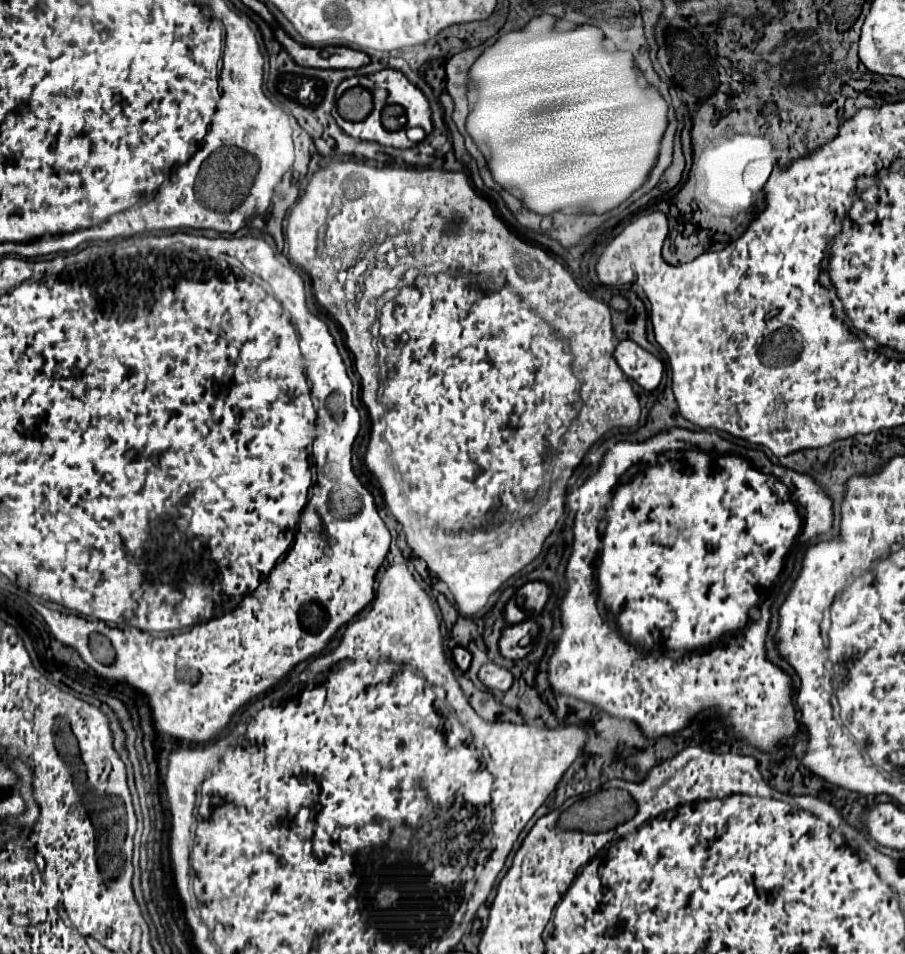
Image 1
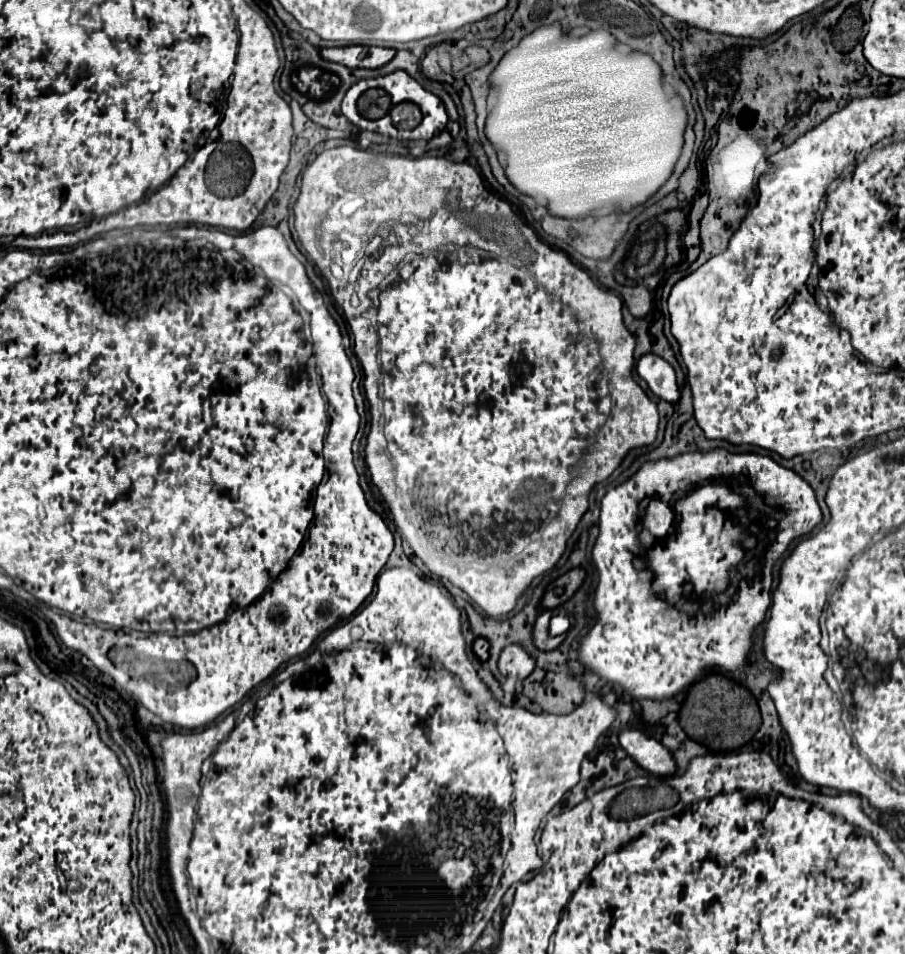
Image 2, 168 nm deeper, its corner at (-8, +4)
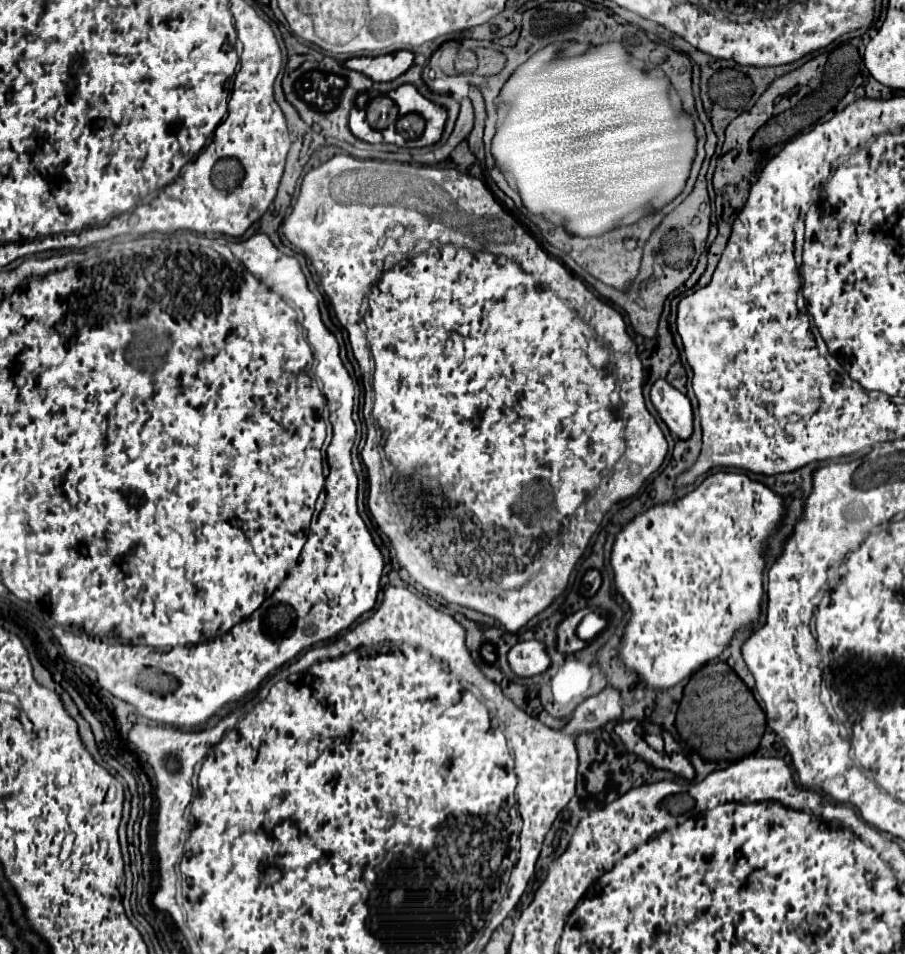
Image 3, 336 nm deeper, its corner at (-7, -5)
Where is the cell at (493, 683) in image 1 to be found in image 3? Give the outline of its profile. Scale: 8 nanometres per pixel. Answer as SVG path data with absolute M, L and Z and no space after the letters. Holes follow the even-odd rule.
M522 641L508 651L508 665L518 677L534 677L548 669L550 659L546 655L544 643L540 641Z

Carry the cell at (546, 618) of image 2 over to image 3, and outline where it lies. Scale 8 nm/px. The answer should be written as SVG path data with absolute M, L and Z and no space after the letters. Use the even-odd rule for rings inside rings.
M580 609L580 611L568 615L566 619L562 619L562 623L558 625L558 631L556 631L556 647L560 653L574 653L574 651L580 651L582 647L586 647L586 641L580 641L574 631L576 631L578 621L590 611L592 609Z

